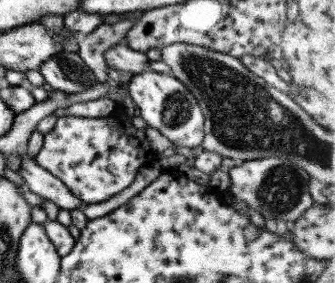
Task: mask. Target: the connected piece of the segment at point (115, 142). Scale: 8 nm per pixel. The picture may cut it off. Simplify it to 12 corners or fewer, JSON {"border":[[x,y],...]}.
{"border":[[130,112],[59,117],[33,160],[80,203],[128,187],[152,152]]}

